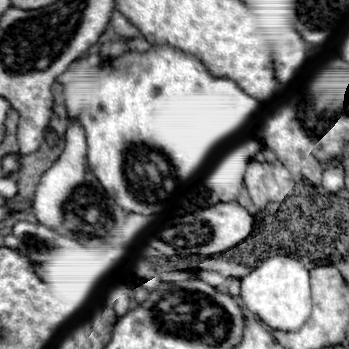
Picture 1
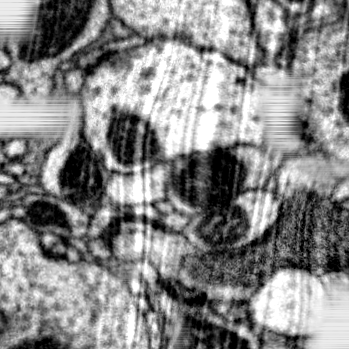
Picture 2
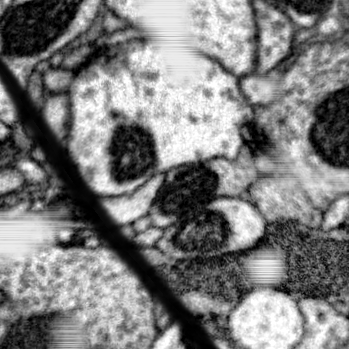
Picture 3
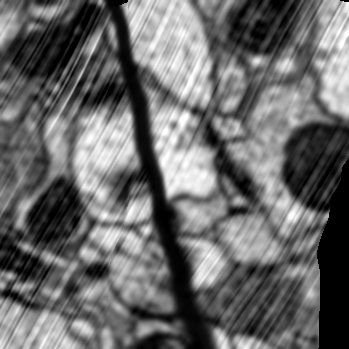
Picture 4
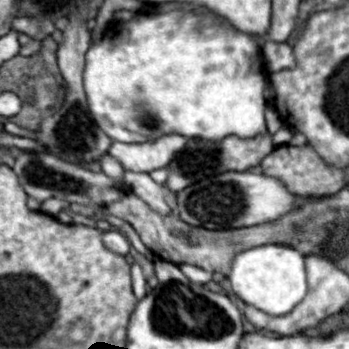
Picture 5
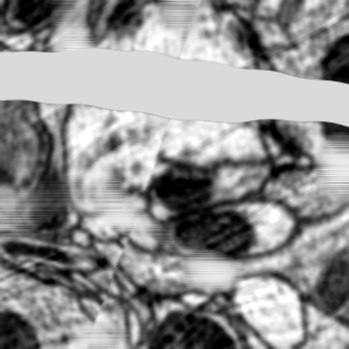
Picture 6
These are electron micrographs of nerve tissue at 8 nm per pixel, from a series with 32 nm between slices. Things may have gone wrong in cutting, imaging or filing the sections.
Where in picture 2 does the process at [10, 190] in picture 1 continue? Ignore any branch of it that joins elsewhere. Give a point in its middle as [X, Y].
[15, 168]

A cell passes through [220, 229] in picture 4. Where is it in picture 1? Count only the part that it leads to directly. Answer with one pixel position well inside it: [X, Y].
[263, 182]

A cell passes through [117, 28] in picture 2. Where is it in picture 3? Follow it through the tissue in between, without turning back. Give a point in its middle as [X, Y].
[110, 24]

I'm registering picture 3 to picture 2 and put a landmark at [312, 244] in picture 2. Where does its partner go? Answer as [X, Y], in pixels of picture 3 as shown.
[297, 270]

